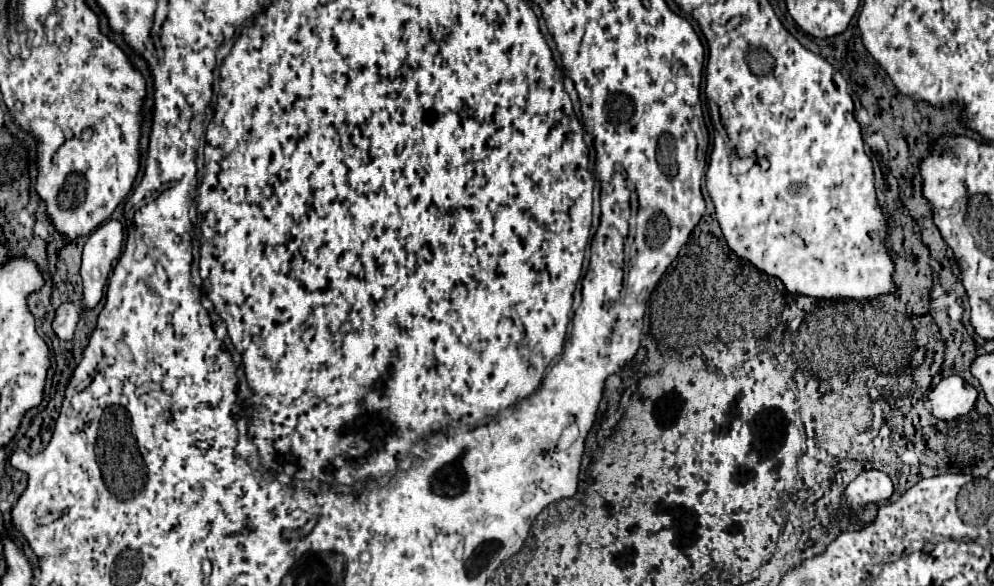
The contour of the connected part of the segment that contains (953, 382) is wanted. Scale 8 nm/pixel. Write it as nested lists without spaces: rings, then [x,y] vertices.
[[[959,375],[945,377],[929,393],[931,413],[943,421],[951,421],[961,415],[967,415],[975,407],[975,403],[977,403],[975,387],[965,383]]]

